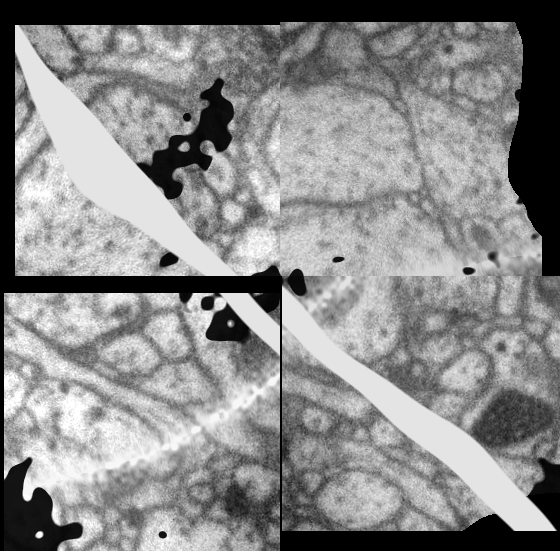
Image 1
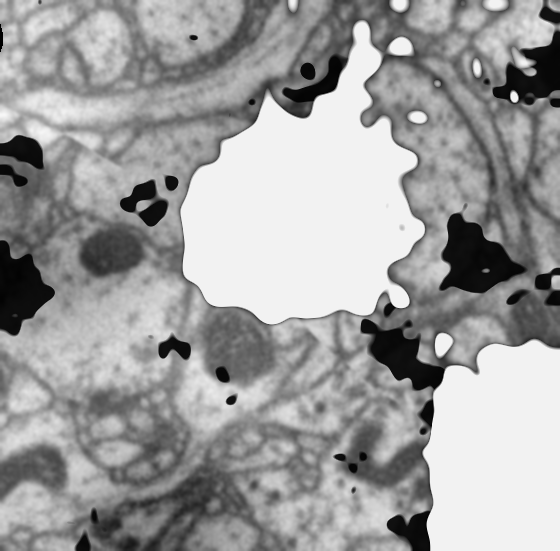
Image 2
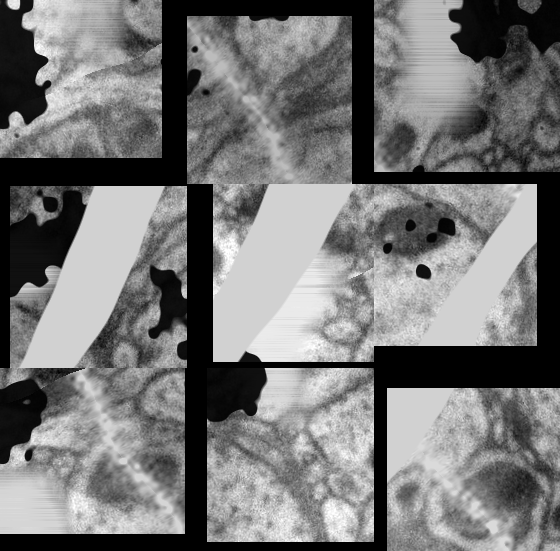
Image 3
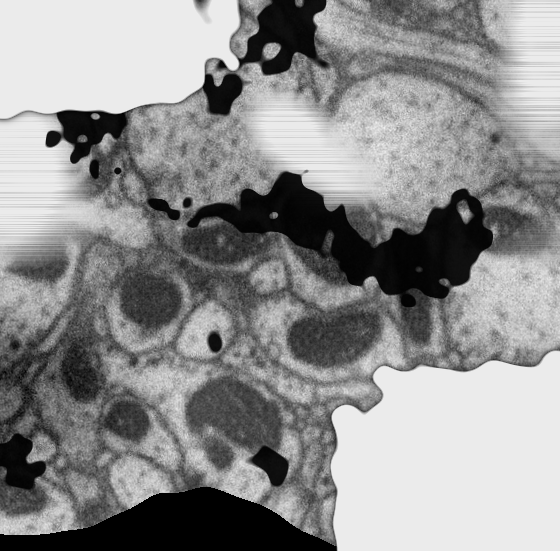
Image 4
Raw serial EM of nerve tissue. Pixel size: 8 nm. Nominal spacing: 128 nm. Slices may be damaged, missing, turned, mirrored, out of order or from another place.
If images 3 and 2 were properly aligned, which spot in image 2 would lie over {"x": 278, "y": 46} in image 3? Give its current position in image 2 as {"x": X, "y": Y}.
{"x": 172, "y": 35}

